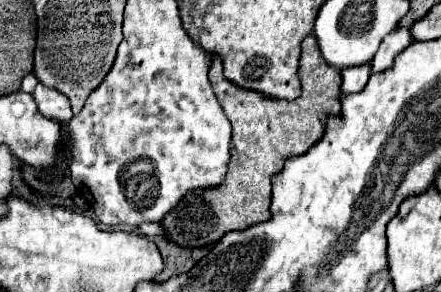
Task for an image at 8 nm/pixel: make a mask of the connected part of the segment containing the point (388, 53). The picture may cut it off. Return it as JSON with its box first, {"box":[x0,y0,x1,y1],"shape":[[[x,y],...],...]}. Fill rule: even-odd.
{"box":[371,27,413,73],"shape":[[[397,27],[395,31],[391,31],[391,33],[383,39],[383,43],[379,45],[379,51],[375,53],[375,59],[371,61],[373,73],[381,73],[381,71],[389,69],[391,63],[393,63],[393,59],[395,59],[395,55],[401,53],[411,41],[413,41],[411,29]]]}

